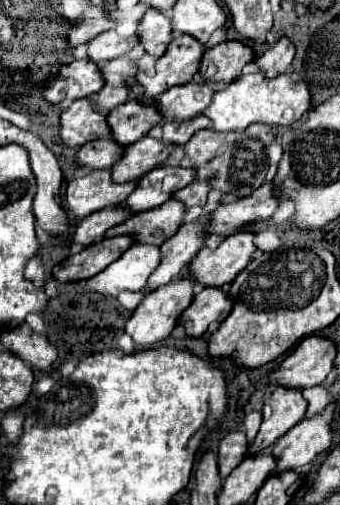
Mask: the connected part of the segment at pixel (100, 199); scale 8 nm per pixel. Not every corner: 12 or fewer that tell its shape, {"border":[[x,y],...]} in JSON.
{"border":[[93,170],[65,188],[65,208],[85,218],[121,204],[135,182]]}

